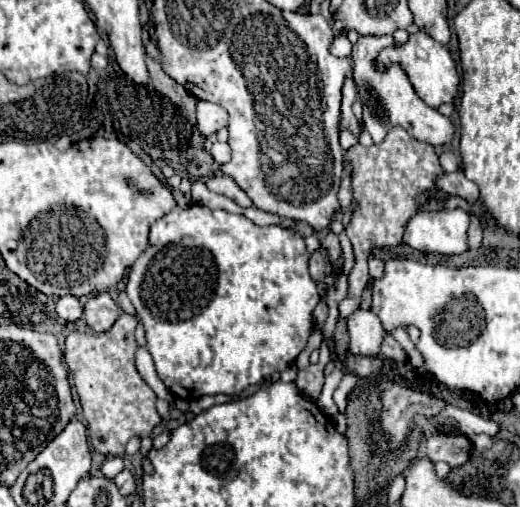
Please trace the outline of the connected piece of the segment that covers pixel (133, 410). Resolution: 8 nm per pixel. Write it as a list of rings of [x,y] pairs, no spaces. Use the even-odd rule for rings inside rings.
[[[122,313],[116,323],[106,331],[106,333],[80,333],[74,331],[66,337],[66,349],[64,349],[64,359],[68,369],[72,371],[72,381],[78,391],[84,417],[88,421],[88,435],[92,449],[100,455],[114,455],[120,457],[124,455],[124,447],[132,437],[148,437],[154,425],[158,425],[162,419],[156,411],[156,395],[154,391],[140,379],[136,365],[134,365],[134,351],[136,351],[136,339],[134,339],[134,329],[136,329],[136,317]]]

